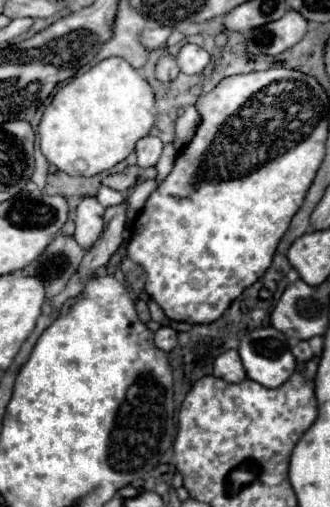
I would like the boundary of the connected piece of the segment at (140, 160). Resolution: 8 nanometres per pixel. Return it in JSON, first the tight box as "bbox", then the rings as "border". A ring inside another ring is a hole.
{"bbox":[137,135,163,169],"border":[[[147,135],[147,137],[139,139],[139,143],[137,143],[137,165],[141,169],[155,167],[159,157],[161,157],[161,151],[163,151],[163,143],[159,137]]]}

